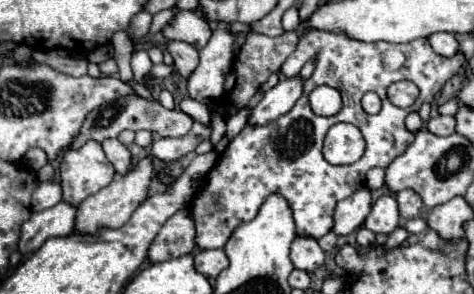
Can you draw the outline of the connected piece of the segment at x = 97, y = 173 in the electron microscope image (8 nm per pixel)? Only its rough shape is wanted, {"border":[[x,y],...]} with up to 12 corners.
{"border":[[102,145],[68,149],[60,161],[64,201],[80,205],[112,181]]}

